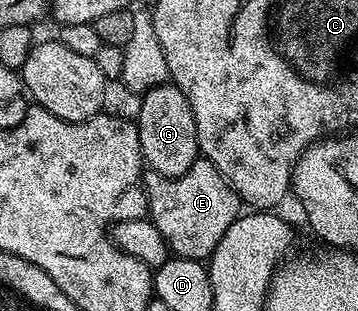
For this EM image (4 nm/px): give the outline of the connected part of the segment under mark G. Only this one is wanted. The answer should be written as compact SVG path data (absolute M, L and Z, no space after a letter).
M171 83L156 85L139 98L140 114L134 117L140 156L151 172L163 177L186 175L198 159L200 144L194 127L194 111L178 86Z

